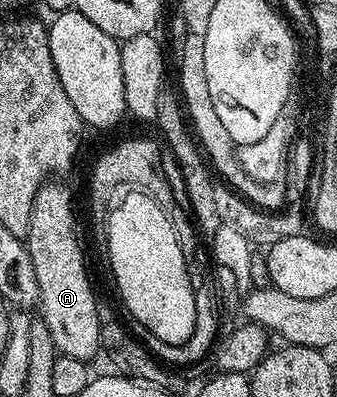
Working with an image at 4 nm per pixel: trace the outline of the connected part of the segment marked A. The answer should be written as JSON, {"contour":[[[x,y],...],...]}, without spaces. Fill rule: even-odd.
{"contour":[[[60,180],[45,181],[38,188],[30,210],[26,245],[32,257],[34,272],[38,276],[38,314],[49,329],[57,351],[74,356],[74,360],[92,360],[102,350],[98,299],[88,279],[88,266],[84,263],[84,250],[80,247],[80,234],[76,231],[72,194]]]}

